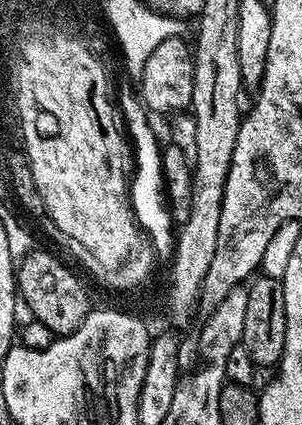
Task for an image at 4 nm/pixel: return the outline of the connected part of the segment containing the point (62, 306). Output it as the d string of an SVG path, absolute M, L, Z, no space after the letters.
M38 247L31 248L30 252L17 262L16 292L24 303L28 303L34 320L44 323L44 327L48 327L48 331L58 337L66 337L76 331L92 308L92 302L82 286L81 279L60 258L53 257L48 250Z

